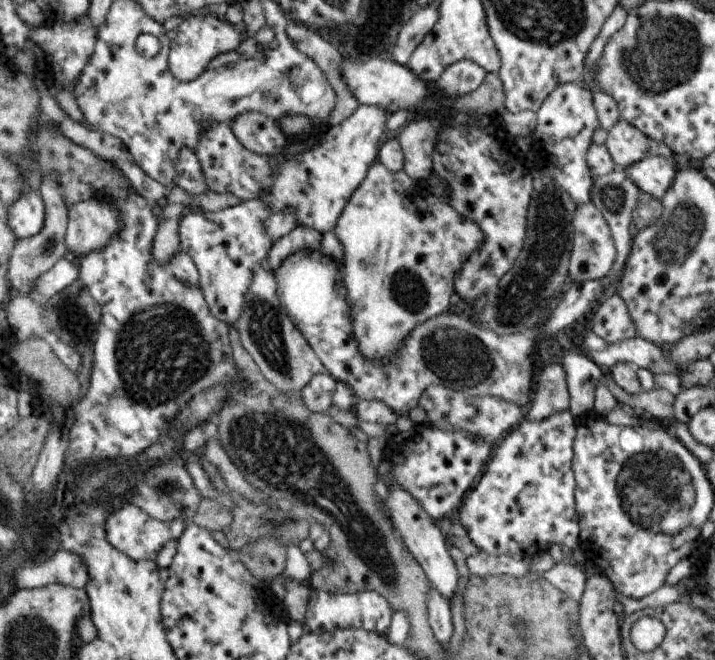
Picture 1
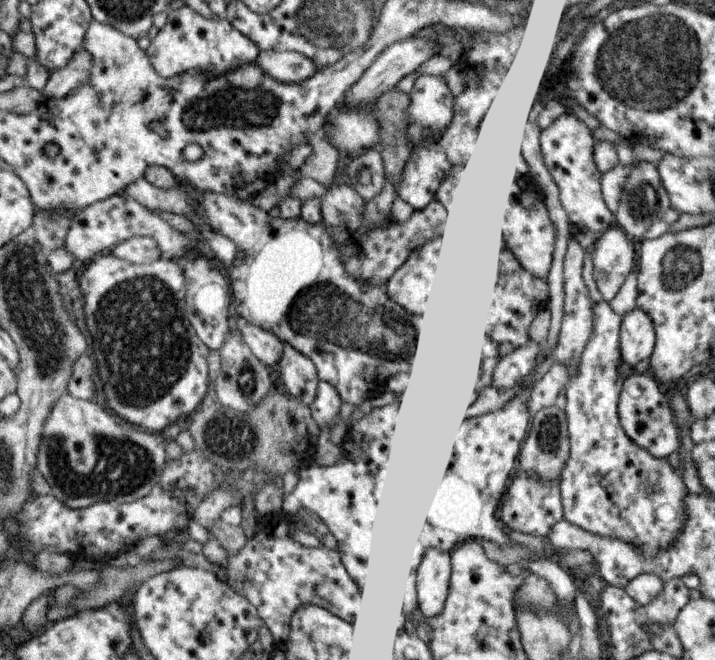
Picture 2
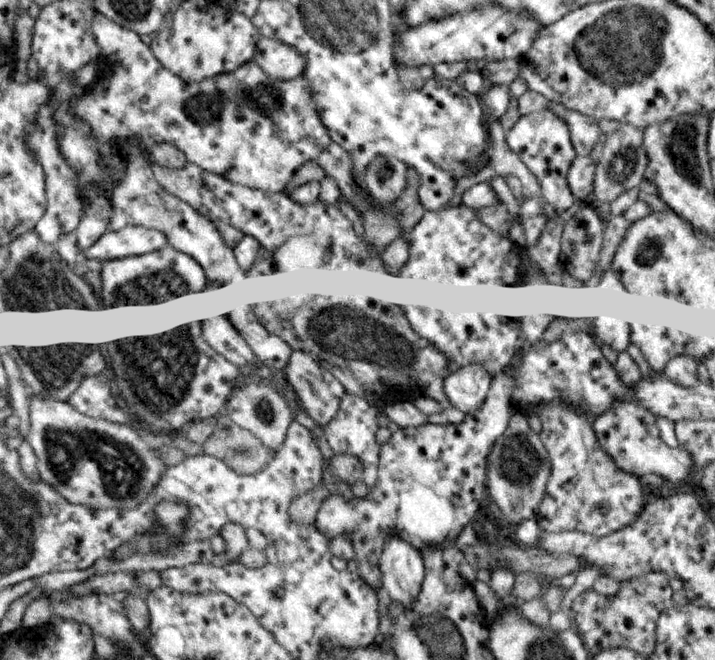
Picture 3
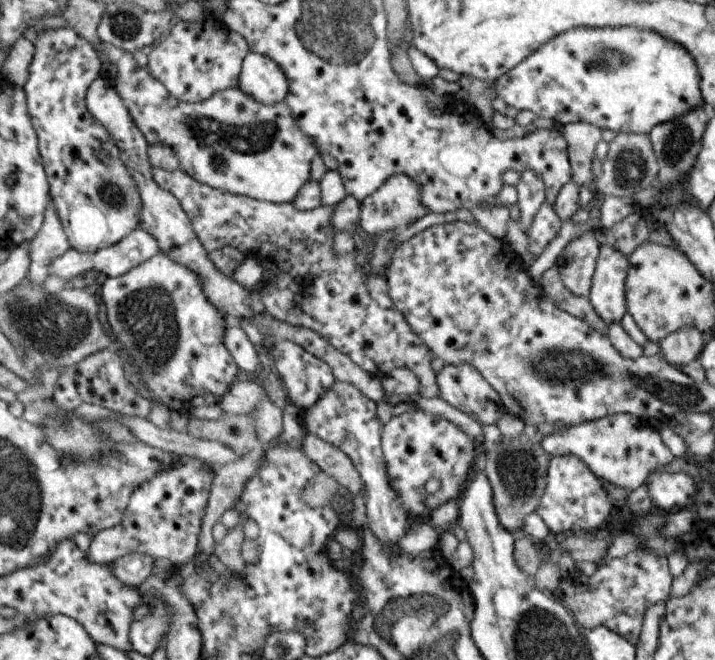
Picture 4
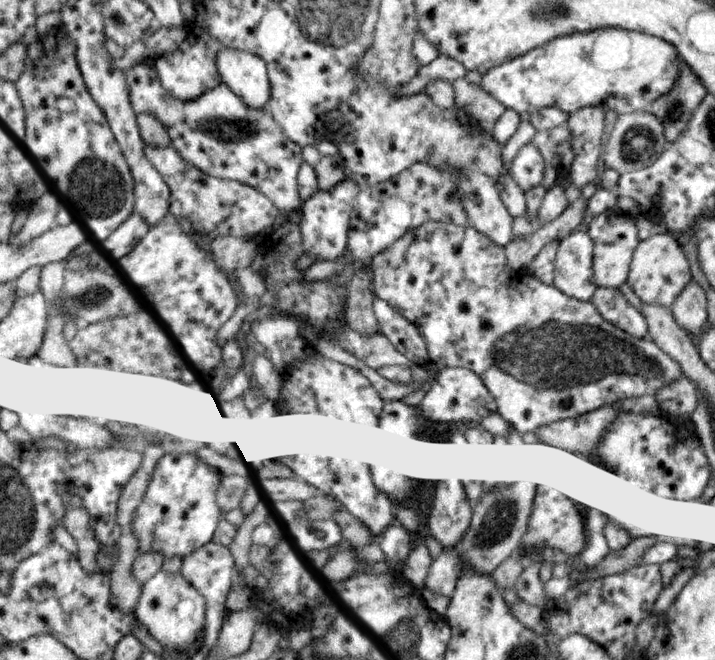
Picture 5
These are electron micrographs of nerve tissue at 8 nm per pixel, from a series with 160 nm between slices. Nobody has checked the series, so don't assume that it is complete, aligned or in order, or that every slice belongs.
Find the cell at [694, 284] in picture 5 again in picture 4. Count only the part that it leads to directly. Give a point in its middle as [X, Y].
[685, 345]

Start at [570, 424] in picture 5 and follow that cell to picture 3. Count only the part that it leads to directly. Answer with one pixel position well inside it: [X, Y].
[628, 432]

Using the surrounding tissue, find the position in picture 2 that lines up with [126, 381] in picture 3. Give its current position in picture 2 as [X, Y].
[114, 363]

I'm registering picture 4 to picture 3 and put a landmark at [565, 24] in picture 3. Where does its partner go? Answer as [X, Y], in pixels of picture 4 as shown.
[565, 36]

